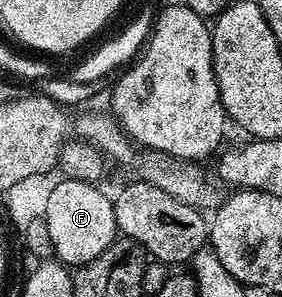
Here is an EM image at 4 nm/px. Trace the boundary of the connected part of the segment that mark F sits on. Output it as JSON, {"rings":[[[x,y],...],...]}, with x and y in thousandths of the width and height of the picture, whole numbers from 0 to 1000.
{"rings":[[[238,596],[195,626],[152,737],[174,761],[177,808],[188,811],[195,869],[209,882],[230,892],[316,886],[333,879],[333,865],[362,855],[394,818],[411,815],[418,781],[397,670],[369,660],[355,636],[337,616]]]}

